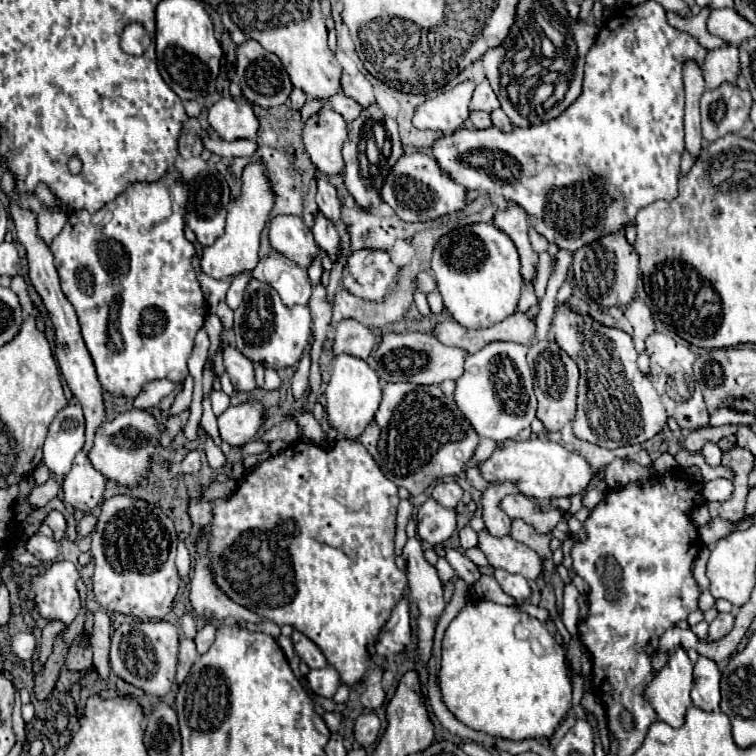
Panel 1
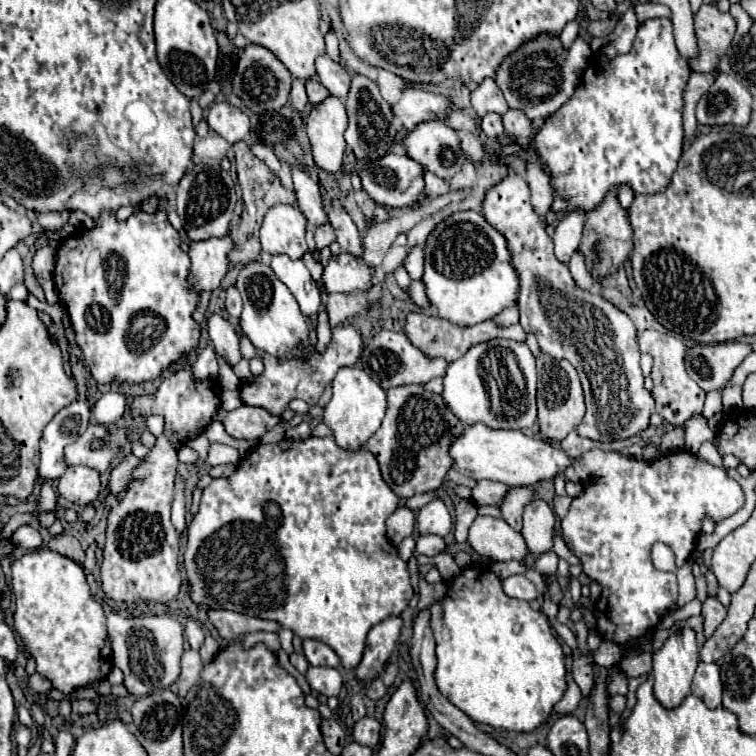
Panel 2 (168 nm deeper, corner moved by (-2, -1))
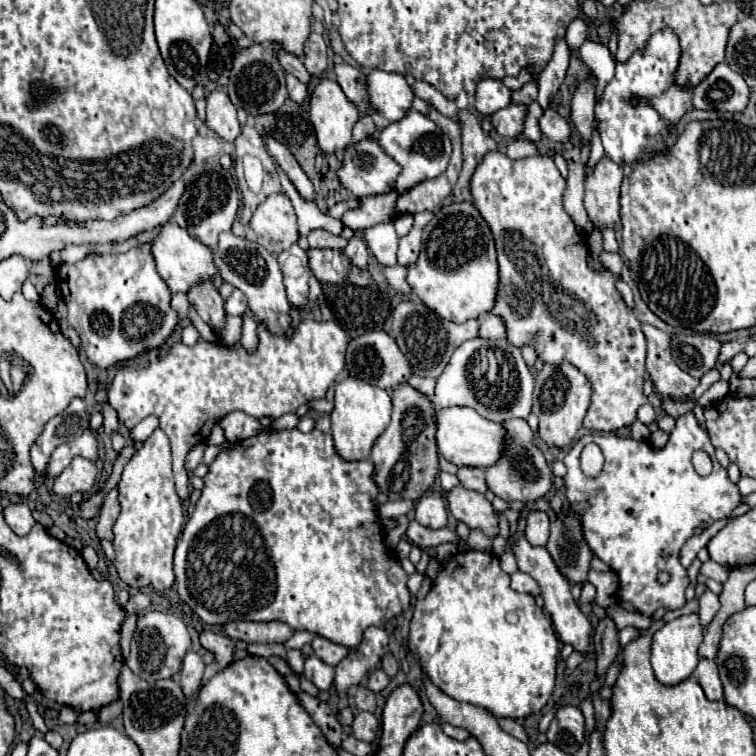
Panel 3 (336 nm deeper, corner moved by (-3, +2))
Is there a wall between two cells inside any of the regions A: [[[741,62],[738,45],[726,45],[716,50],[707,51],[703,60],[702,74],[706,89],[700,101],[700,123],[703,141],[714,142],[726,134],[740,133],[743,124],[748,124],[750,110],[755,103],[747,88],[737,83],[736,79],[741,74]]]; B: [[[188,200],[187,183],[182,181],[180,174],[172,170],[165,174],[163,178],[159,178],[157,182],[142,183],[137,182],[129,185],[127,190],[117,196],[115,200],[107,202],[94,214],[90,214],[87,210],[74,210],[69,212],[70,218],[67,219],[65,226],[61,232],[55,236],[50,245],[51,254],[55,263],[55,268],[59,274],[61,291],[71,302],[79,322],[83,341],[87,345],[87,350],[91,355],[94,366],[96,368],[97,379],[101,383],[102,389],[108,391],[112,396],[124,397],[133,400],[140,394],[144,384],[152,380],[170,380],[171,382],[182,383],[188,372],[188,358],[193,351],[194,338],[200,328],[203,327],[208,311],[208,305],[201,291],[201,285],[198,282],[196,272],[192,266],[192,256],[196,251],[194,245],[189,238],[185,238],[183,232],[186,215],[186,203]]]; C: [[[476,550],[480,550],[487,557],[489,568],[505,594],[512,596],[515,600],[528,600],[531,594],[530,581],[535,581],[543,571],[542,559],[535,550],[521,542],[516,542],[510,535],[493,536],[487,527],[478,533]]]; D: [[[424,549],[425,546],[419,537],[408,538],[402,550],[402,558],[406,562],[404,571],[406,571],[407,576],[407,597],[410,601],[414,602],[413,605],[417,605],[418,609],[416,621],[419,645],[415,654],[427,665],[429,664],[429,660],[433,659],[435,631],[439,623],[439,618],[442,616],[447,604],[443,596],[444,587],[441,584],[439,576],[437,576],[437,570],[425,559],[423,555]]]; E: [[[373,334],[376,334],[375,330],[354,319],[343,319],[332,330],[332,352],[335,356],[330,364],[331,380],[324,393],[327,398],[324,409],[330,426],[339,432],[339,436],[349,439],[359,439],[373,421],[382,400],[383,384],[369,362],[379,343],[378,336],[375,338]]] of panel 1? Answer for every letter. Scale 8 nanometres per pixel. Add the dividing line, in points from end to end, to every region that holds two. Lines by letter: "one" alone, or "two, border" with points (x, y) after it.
A: two, border (736, 83), (725, 81), (713, 89), (706, 89)
B: one
C: two, border (492, 570), (500, 568), (511, 573), (521, 573), (529, 581)
D: one
E: two, border (335, 356), (339, 353), (349, 353), (368, 360)

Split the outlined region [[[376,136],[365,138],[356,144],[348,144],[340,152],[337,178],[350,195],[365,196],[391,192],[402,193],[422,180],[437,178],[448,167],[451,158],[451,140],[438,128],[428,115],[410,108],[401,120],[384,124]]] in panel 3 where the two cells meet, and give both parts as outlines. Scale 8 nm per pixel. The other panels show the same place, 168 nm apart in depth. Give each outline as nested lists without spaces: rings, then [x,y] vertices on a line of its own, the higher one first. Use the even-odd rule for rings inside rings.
[[[410,108],[401,120],[384,124],[386,128],[378,128],[375,139],[379,147],[386,152],[395,163],[402,168],[394,184],[395,192],[402,193],[409,190],[422,180],[437,178],[448,167],[451,158],[451,140],[441,128],[438,128],[428,115]]]
[[[375,136],[365,138],[356,144],[348,144],[344,151],[339,154],[339,167],[337,178],[340,184],[348,190],[350,195],[364,199],[365,196],[374,196],[375,194],[384,194],[391,192],[394,189],[396,178],[402,168],[395,163],[394,159],[383,152],[382,147],[379,147]]]

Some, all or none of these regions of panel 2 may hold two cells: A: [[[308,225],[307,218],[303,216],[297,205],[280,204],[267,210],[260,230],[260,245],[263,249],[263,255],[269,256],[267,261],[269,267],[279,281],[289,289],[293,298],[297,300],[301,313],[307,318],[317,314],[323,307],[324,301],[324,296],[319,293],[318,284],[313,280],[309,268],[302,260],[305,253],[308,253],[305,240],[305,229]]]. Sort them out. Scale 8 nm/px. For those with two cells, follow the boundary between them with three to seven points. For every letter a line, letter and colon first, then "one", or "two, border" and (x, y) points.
A: two, border (269, 256), (275, 253), (283, 253), (290, 258), (301, 259)

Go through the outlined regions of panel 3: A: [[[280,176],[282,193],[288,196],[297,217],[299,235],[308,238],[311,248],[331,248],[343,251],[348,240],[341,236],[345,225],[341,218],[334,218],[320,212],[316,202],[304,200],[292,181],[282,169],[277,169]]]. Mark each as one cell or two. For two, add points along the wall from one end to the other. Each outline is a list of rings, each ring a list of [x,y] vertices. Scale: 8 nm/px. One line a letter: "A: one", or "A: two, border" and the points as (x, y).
A: two, border (305, 235), (311, 229), (318, 227), (340, 235)

